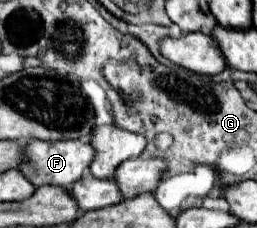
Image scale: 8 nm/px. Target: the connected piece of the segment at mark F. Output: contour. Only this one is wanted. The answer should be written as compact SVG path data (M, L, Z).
M32 140L26 144L28 152L28 162L26 166L20 166L20 172L34 182L34 186L42 184L54 184L54 186L70 186L78 182L84 174L86 168L90 168L90 162L94 160L94 148L88 142L82 140L58 140L58 142L42 142L42 140Z

